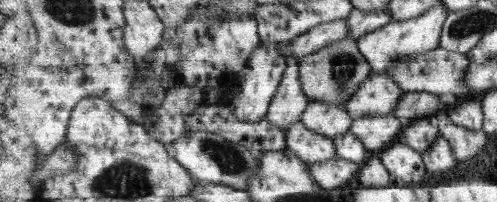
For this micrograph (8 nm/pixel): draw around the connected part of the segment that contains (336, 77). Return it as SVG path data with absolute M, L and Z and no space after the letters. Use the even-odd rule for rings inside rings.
M344 39L300 58L300 79L311 102L333 103L346 109L349 97L355 94L372 74L372 66L365 55L361 54L355 40Z

